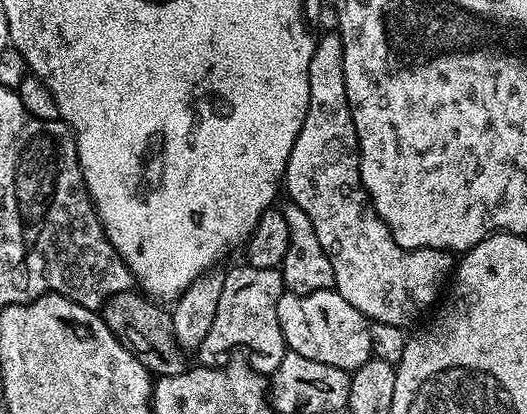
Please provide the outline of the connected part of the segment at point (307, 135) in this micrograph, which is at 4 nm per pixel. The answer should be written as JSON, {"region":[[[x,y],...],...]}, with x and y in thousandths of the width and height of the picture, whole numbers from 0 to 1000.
{"region":[[[628,80],[613,94],[609,87],[598,101],[592,147],[584,157],[584,205],[588,251],[577,283],[577,302],[569,312],[569,331],[562,331],[562,350],[554,350],[554,370],[546,379],[539,425],[541,469],[543,461],[550,469],[548,488],[560,490],[581,517],[584,534],[592,534],[592,553],[600,553],[600,582],[607,582],[607,601],[615,601],[630,640],[632,700],[641,703],[645,717],[653,717],[653,727],[660,727],[660,737],[694,763],[696,773],[769,792],[770,780],[782,778],[799,751],[814,754],[833,729],[865,643],[863,628],[856,609],[829,606],[818,597],[769,606],[759,592],[751,592],[732,539],[717,527],[717,517],[702,498],[702,476],[687,452],[679,406],[679,333],[653,205],[653,118],[647,85]]]}

